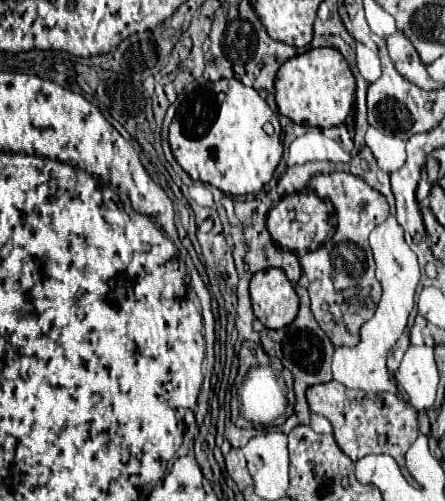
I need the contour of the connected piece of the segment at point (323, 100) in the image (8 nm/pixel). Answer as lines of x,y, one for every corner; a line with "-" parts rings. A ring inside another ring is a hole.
322,47
308,49
302,55
288,59
276,75
276,103
282,115
298,125
308,127
336,127
346,121
354,105
354,75
338,49

